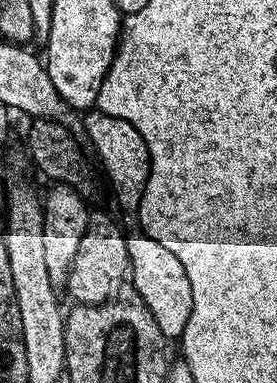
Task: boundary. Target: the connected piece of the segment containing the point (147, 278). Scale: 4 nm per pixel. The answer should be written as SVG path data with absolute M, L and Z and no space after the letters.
M133 230L127 234L126 248L130 258L131 285L144 300L149 312L153 313L163 338L169 342L180 339L193 310L193 288L190 287L189 276L186 275L181 260L169 248L162 247L157 240L140 230Z

